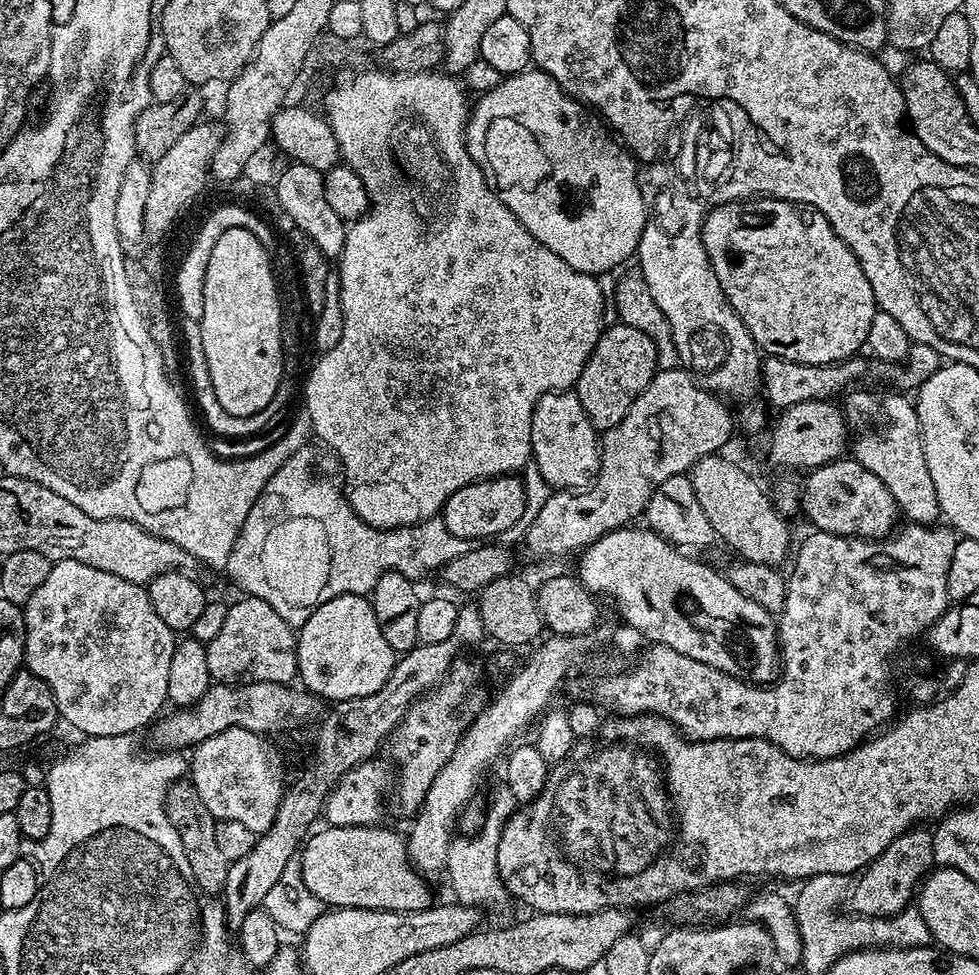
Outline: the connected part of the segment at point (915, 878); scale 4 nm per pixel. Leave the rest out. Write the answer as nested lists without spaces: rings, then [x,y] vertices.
[[[927,827],[910,828],[894,838],[888,849],[855,877],[856,885],[850,888],[851,911],[855,915],[892,916],[913,903],[924,877],[934,867],[932,832],[924,828]]]

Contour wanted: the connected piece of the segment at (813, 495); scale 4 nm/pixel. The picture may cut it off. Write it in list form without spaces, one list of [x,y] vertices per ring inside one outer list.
[[[841,458],[826,466],[818,466],[807,473],[808,476],[800,488],[800,512],[818,532],[829,532],[839,536],[860,536],[863,540],[882,540],[891,537],[897,527],[896,519],[902,513],[894,502],[894,494],[882,486],[882,481],[875,474],[870,474],[866,466],[862,466],[855,458]]]

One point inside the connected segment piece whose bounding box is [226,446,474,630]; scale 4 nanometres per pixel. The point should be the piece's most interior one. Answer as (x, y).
(301, 544)

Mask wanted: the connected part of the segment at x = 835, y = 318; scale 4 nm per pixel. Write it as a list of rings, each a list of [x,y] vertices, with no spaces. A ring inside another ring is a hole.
[[[771,198],[757,200],[760,200],[757,204],[733,202],[715,205],[705,215],[704,226],[700,230],[700,237],[706,246],[706,254],[710,258],[710,266],[714,270],[714,274],[718,274],[718,282],[722,286],[730,306],[736,311],[738,318],[742,318],[746,330],[754,338],[756,347],[760,349],[761,353],[786,358],[790,362],[806,362],[807,364],[839,364],[842,360],[853,359],[859,353],[856,351],[867,345],[870,322],[874,322],[874,314],[878,310],[874,290],[870,290],[870,281],[866,279],[866,274],[862,274],[862,266],[858,262],[858,258],[850,250],[850,246],[846,246],[846,242],[842,242],[842,238],[838,238],[838,234],[834,234],[830,222],[815,208],[803,204],[793,204],[791,200],[773,200]]]

